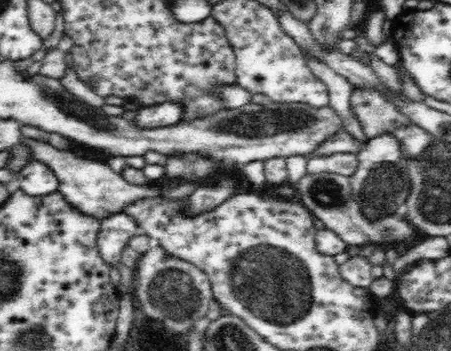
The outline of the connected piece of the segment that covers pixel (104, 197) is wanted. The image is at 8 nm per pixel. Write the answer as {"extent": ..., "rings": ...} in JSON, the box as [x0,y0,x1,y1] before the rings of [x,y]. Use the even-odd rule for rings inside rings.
{"extent":[21,137,161,219],"rings":[[[23,137],[21,142],[32,148],[33,159],[40,160],[54,172],[59,182],[58,191],[65,201],[86,216],[98,219],[106,218],[116,213],[122,213],[128,204],[132,204],[136,200],[161,194],[159,186],[149,187],[148,185],[132,184],[126,181],[120,173],[114,173],[106,163],[80,159],[69,150],[61,151],[31,138]]]}

